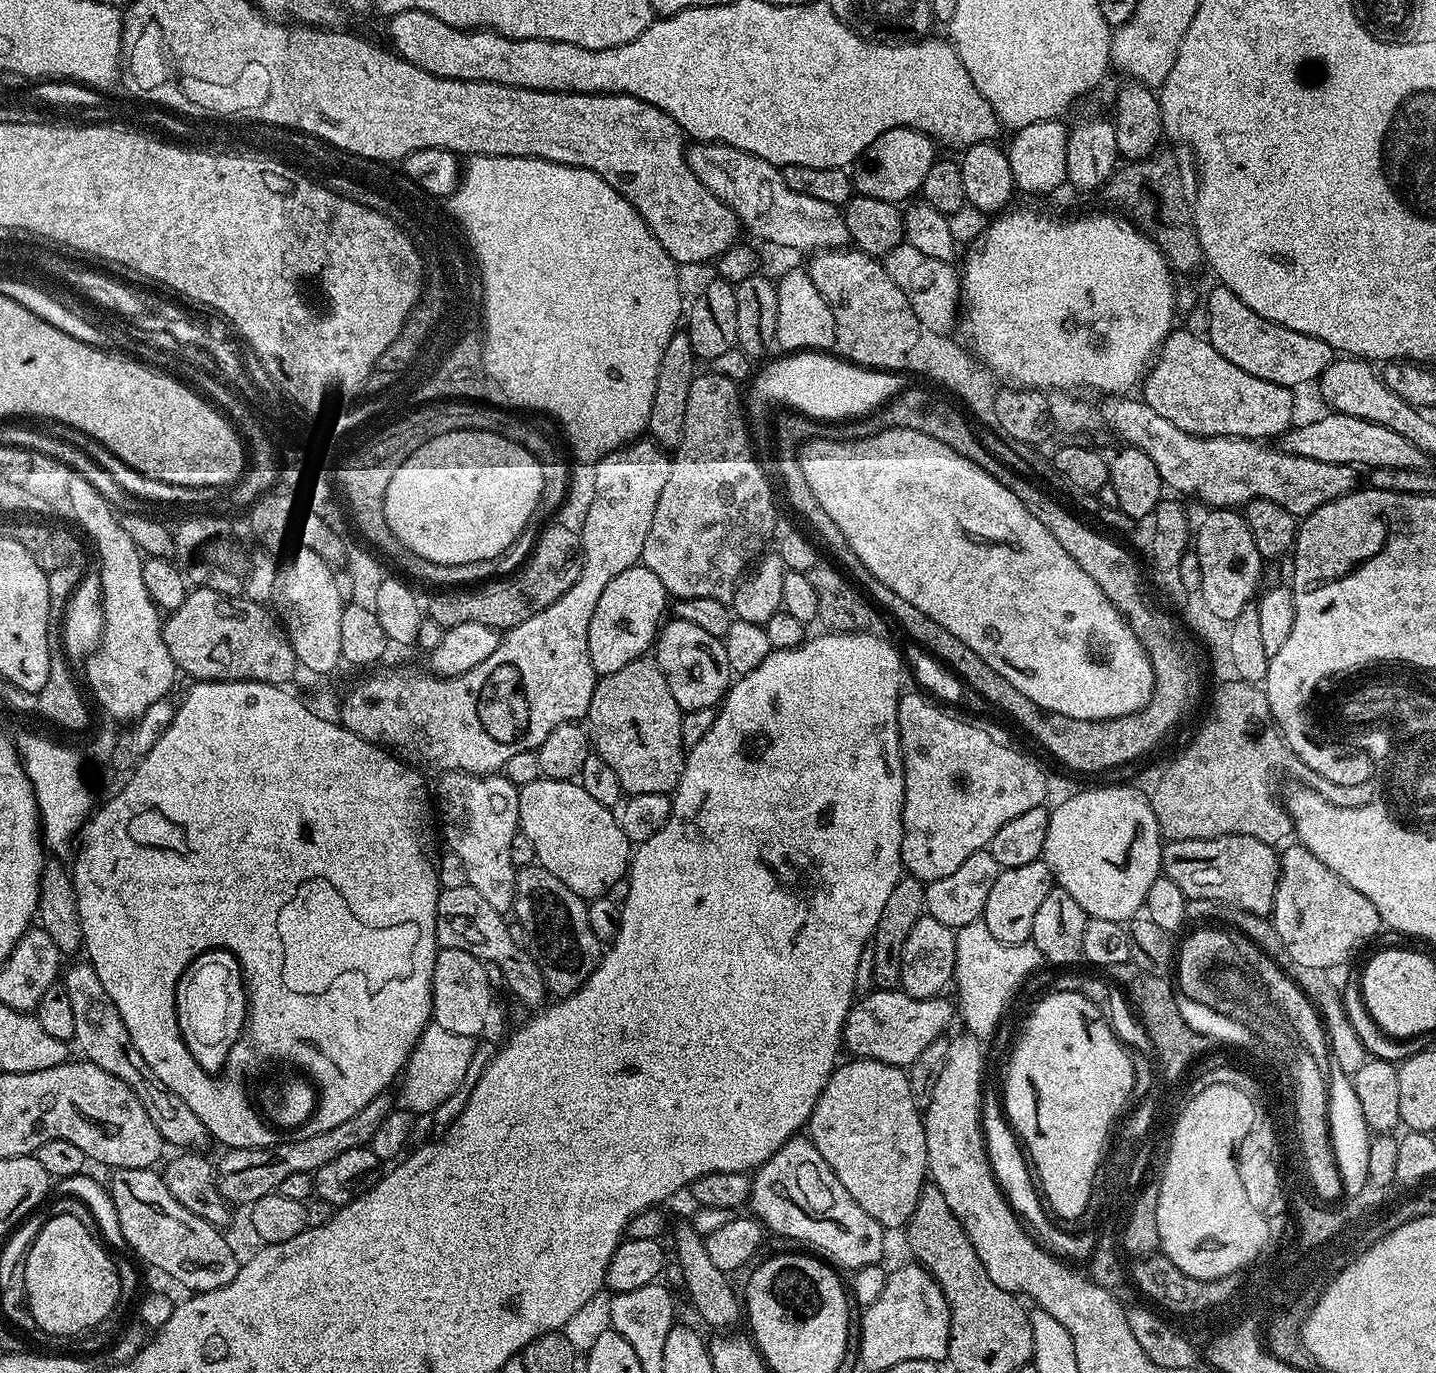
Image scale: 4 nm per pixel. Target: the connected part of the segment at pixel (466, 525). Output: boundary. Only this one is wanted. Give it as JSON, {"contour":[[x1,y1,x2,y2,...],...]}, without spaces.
{"contour":[[467,428,454,433,442,434,432,441,426,441,418,450,401,460,392,470,390,486,386,486,384,495,384,524,392,531,396,541,418,558,426,558,435,564,477,564,483,560,493,560,502,555,509,546,524,532,527,524,533,523,532,515,542,504,544,494,544,468,534,454,526,451,521,444,510,442,504,436,493,432,479,432,477,428]]}

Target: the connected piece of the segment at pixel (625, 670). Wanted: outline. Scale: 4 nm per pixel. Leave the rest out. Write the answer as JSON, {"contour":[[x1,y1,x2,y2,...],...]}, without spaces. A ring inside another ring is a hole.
{"contour":[[641,658,614,670,614,674,597,679,594,698,590,698,590,710,586,717,586,731,595,755,603,758,618,774,621,793,628,796,638,794,665,794,675,789,684,769,686,752,682,742,682,709,670,694,670,686,656,665,655,659]]}

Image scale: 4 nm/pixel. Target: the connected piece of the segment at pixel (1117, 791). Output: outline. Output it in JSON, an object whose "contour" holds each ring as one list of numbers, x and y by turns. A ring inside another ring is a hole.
{"contour":[[1116,784,1113,788,1076,792,1051,809,1043,859,1051,868,1055,883,1066,889,1089,917,1128,922,1143,909,1150,886,1162,875,1161,851,1162,837,1151,799,1136,788]]}

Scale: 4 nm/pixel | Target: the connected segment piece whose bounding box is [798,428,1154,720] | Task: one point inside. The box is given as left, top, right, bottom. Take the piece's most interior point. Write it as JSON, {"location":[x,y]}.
{"location":[924,520]}

